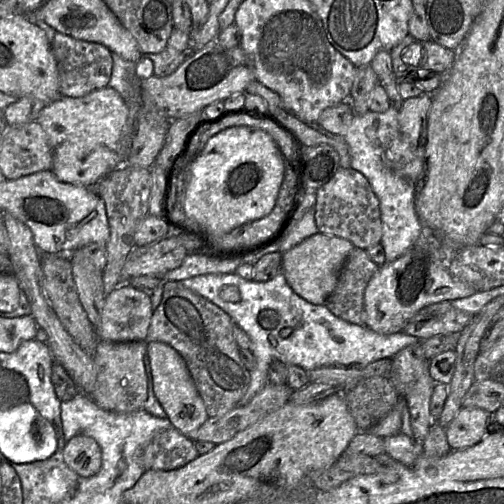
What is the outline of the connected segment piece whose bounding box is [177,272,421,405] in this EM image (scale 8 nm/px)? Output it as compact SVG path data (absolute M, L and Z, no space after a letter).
M283 272L266 282L246 280L237 273L211 273L177 282L227 313L251 340L256 367L250 371L249 387L238 405L249 402L269 383L269 366L274 360L285 365L297 365L305 370L365 366L381 359L392 358L407 346L421 341L403 331L380 334L366 326L343 320L324 304L310 303L296 294Z

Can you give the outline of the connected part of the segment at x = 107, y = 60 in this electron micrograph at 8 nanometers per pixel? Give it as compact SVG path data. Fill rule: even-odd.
M56 31L52 39L52 50L58 67L61 96L81 97L108 86L113 68L113 55L104 45L75 39Z

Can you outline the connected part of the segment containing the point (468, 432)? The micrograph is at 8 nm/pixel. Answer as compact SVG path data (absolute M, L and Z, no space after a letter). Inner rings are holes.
M462 408L446 427L452 450L461 450L479 443L491 430L492 413L481 408Z

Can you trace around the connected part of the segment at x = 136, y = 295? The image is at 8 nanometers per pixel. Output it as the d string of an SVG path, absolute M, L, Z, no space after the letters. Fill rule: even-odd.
M122 283L105 295L98 338L114 343L143 341L152 315L150 297L129 283Z

